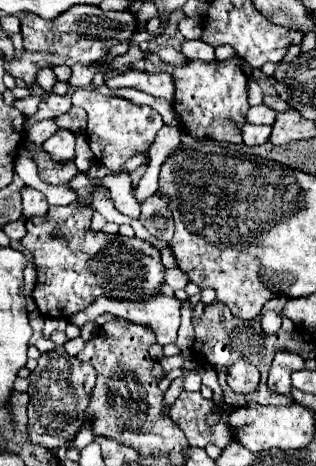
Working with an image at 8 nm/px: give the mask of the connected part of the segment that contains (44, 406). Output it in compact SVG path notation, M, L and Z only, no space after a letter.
M62 346L42 354L38 366L30 372L30 402L28 402L28 434L34 444L56 448L74 440L84 424L84 410L90 402L90 392L96 382L96 372L90 364L70 356Z

